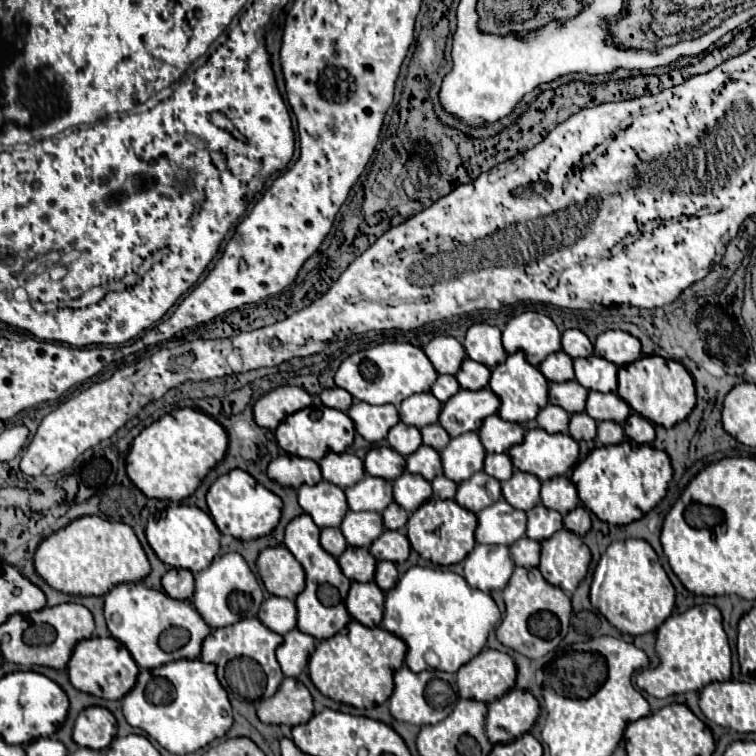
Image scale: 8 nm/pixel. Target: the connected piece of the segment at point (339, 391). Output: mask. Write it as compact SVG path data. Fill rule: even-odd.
M329 388L329 390L323 390L319 398L321 398L321 402L323 402L325 406L337 408L337 410L341 410L341 412L347 412L349 406L353 404L351 394L349 394L347 390L343 390L343 388Z

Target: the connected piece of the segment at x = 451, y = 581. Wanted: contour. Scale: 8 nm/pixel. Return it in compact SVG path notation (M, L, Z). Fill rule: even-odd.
M413 566L401 576L393 590L385 592L383 626L405 642L405 664L413 672L441 670L455 674L465 662L481 652L497 622L499 608L493 598L469 586L463 576L451 570ZM427 652L437 656L437 664L425 662Z

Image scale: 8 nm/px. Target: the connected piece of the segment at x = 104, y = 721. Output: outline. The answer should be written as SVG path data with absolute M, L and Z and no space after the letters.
M101 706L85 708L77 716L75 728L73 728L73 740L79 746L91 748L91 750L105 750L115 738L115 734L117 734L115 716Z

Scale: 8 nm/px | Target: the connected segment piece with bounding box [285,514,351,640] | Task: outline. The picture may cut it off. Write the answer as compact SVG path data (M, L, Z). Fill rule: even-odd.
M301 514L301 516L293 518L287 524L287 528L285 528L285 546L299 560L299 564L303 566L303 570L307 574L305 590L295 600L297 628L301 632L317 638L317 640L331 638L333 634L341 632L347 626L347 622L351 620L351 616L345 608L345 596L347 596L347 590L351 586L351 580L345 578L345 574L341 572L337 560L321 548L319 528L313 522L313 518L309 518L309 514Z

